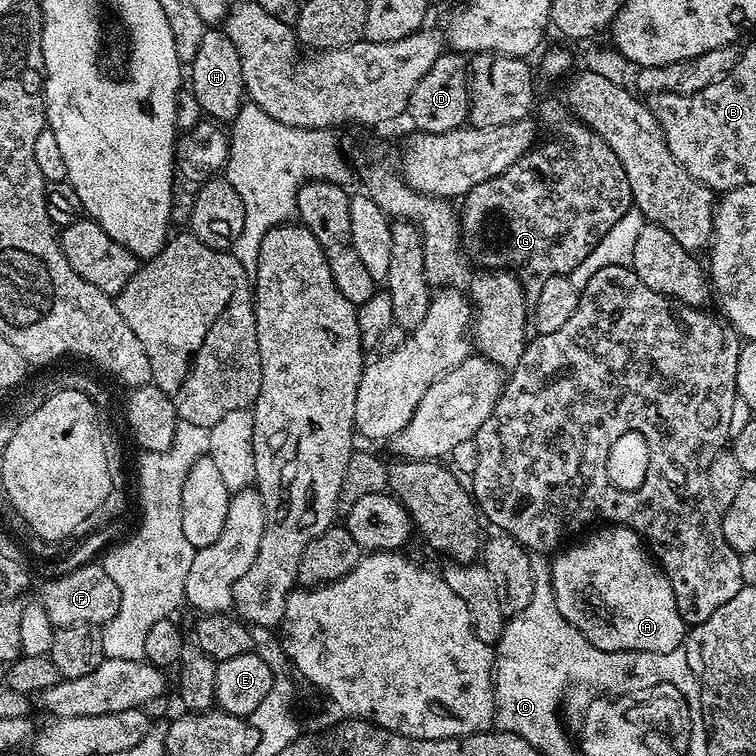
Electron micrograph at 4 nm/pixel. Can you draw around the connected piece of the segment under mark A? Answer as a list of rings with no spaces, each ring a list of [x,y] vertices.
[[[614,524],[597,527],[596,530],[593,536],[585,535],[581,544],[576,544],[573,548],[565,547],[555,557],[557,560],[551,561],[552,589],[558,614],[562,614],[562,618],[566,618],[566,622],[570,622],[594,646],[598,646],[598,650],[664,653],[677,651],[686,639],[686,625],[682,614],[678,614],[674,590],[666,573],[660,569],[660,565],[650,555],[644,541],[634,529]]]

